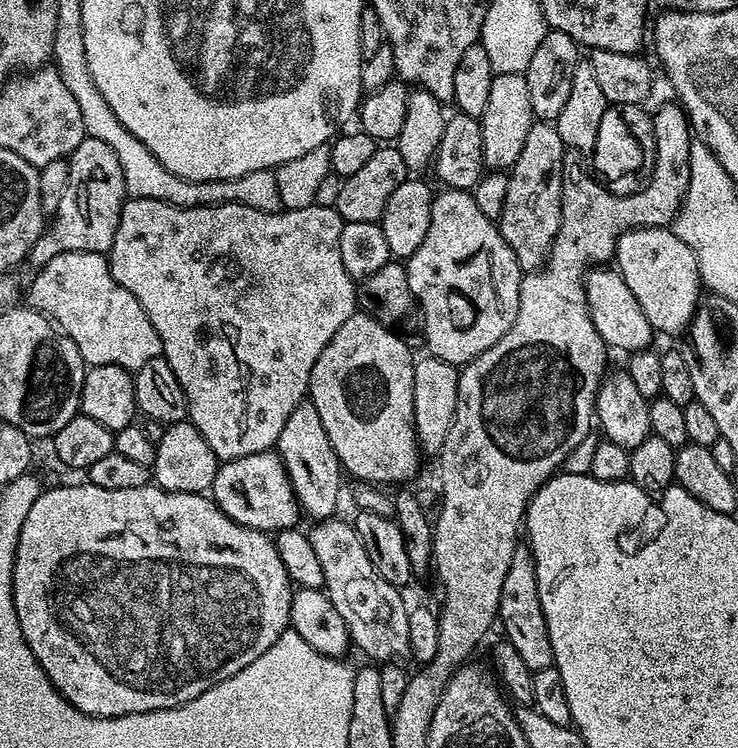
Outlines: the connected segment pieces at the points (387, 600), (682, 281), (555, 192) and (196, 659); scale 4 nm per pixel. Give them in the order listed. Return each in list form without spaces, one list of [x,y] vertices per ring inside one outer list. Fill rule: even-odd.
[[[329,518],[307,529],[310,546],[318,554],[318,563],[324,575],[323,591],[327,592],[334,610],[342,614],[342,622],[348,627],[348,638],[369,656],[372,662],[404,662],[411,657],[409,605],[404,604],[405,593],[396,588],[370,562],[362,538],[358,538],[355,527],[341,518]]]
[[[671,227],[631,228],[618,238],[614,264],[626,286],[630,286],[630,294],[638,298],[638,306],[642,306],[642,314],[646,314],[652,329],[657,333],[665,332],[668,336],[676,336],[679,332],[681,335],[687,329],[702,299],[700,271],[694,250],[690,250],[690,246],[686,246],[686,242],[682,242]]]
[[[534,122],[530,126],[530,134],[526,134],[526,146],[522,146],[518,162],[510,169],[506,202],[502,206],[498,227],[510,250],[514,250],[514,258],[518,258],[521,273],[527,274],[543,268],[558,234],[565,155],[566,149],[562,138],[558,138],[555,123]]]
[[[81,482],[81,484],[68,484],[65,488],[52,488],[49,492],[47,490],[41,491],[37,495],[34,506],[30,506],[30,514],[26,514],[26,522],[22,522],[22,530],[18,534],[14,570],[12,571],[12,593],[14,594],[14,610],[18,614],[18,626],[22,626],[22,634],[26,638],[34,658],[40,663],[42,670],[47,676],[50,677],[53,686],[75,708],[91,716],[101,716],[102,718],[138,714],[139,712],[153,712],[163,708],[178,708],[180,705],[198,698],[198,694],[210,690],[210,686],[214,686],[218,682],[238,674],[238,670],[250,666],[250,662],[254,662],[254,658],[262,658],[262,654],[266,654],[266,650],[270,650],[270,646],[274,646],[274,642],[278,642],[280,635],[283,632],[289,631],[290,625],[288,619],[290,618],[290,602],[292,601],[293,591],[294,585],[288,579],[286,566],[282,566],[282,558],[278,558],[275,539],[269,533],[259,532],[234,522],[226,514],[222,514],[222,510],[217,506],[216,501],[212,499],[211,495],[199,492],[194,494],[167,492],[157,488],[155,483],[152,482],[146,486],[138,486],[138,490],[102,490],[102,486],[94,486],[87,482]]]

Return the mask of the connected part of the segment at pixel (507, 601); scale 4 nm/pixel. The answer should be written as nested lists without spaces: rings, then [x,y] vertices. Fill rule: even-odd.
[[[527,546],[513,547],[510,566],[502,581],[502,598],[498,615],[505,626],[503,639],[512,643],[514,650],[522,657],[522,662],[530,671],[553,667],[550,630],[546,630],[546,614],[542,614],[542,602],[538,598],[538,578],[532,551]],[[521,547],[521,548],[520,548]]]

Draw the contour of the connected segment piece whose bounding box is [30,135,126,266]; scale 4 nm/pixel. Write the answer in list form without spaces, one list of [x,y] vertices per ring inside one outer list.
[[[85,135],[83,142],[67,157],[70,170],[70,182],[66,182],[66,195],[54,214],[53,222],[33,246],[30,253],[31,263],[39,266],[45,264],[54,254],[59,252],[103,252],[112,248],[114,234],[118,230],[118,222],[122,214],[122,206],[126,199],[122,166],[118,162],[118,154],[106,146],[106,142],[98,142],[98,138]]]

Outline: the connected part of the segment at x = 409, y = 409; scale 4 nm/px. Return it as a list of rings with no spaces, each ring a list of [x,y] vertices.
[[[357,310],[353,316],[346,318],[346,322],[342,322],[342,326],[338,326],[334,338],[330,338],[330,342],[322,350],[322,354],[318,354],[318,362],[314,362],[314,370],[310,374],[308,383],[310,402],[314,406],[314,410],[318,410],[318,418],[322,418],[322,427],[326,430],[326,438],[330,438],[330,446],[334,450],[334,454],[338,454],[341,469],[347,475],[349,472],[350,475],[357,476],[357,481],[375,486],[389,486],[388,484],[400,484],[403,480],[414,479],[416,471],[420,468],[420,456],[422,457],[422,449],[419,440],[416,439],[416,427],[414,426],[414,355],[412,356],[411,350],[408,349],[407,342],[399,340],[395,336],[396,334],[393,329],[379,324],[367,312]]]

